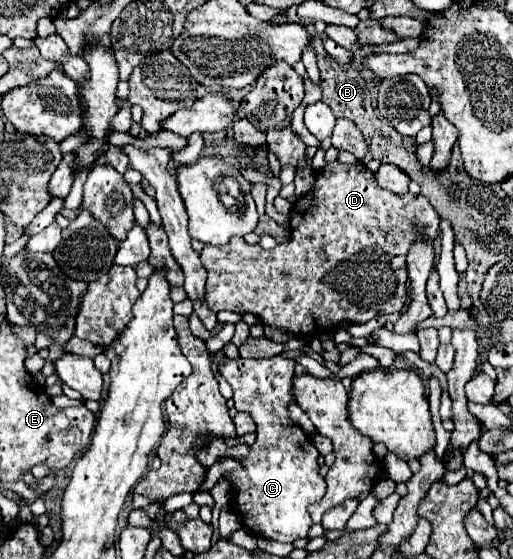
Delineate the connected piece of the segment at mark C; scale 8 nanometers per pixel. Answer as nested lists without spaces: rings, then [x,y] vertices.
[[[276,355],[270,359],[224,359],[218,365],[220,375],[234,389],[236,411],[244,411],[256,423],[256,441],[250,453],[238,459],[242,469],[224,473],[232,483],[232,509],[240,523],[266,539],[292,543],[306,537],[312,527],[308,505],[316,503],[326,493],[326,481],[318,475],[318,451],[310,437],[288,417],[292,399],[294,361]]]

